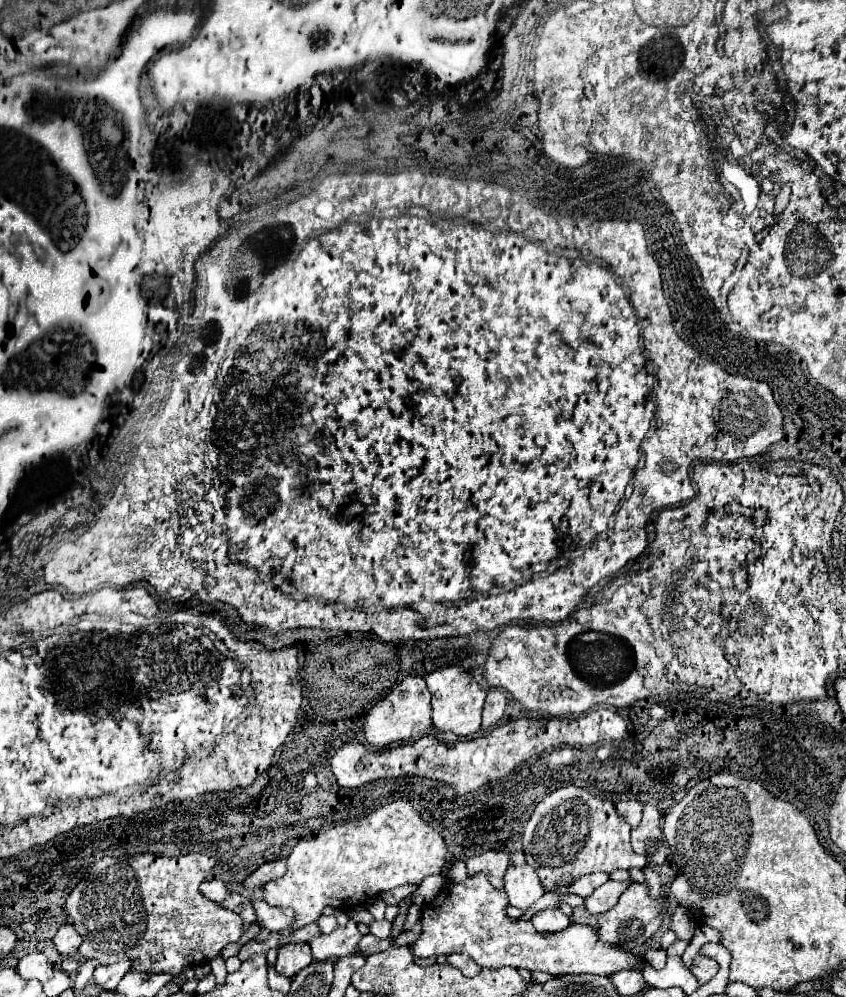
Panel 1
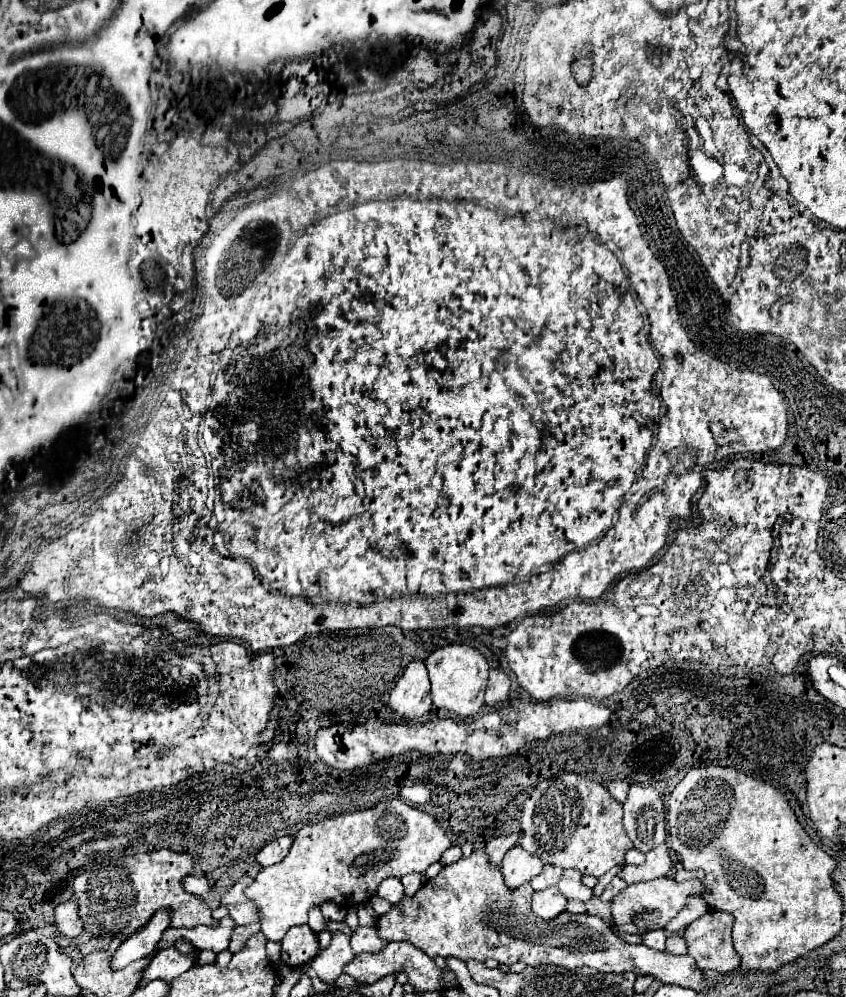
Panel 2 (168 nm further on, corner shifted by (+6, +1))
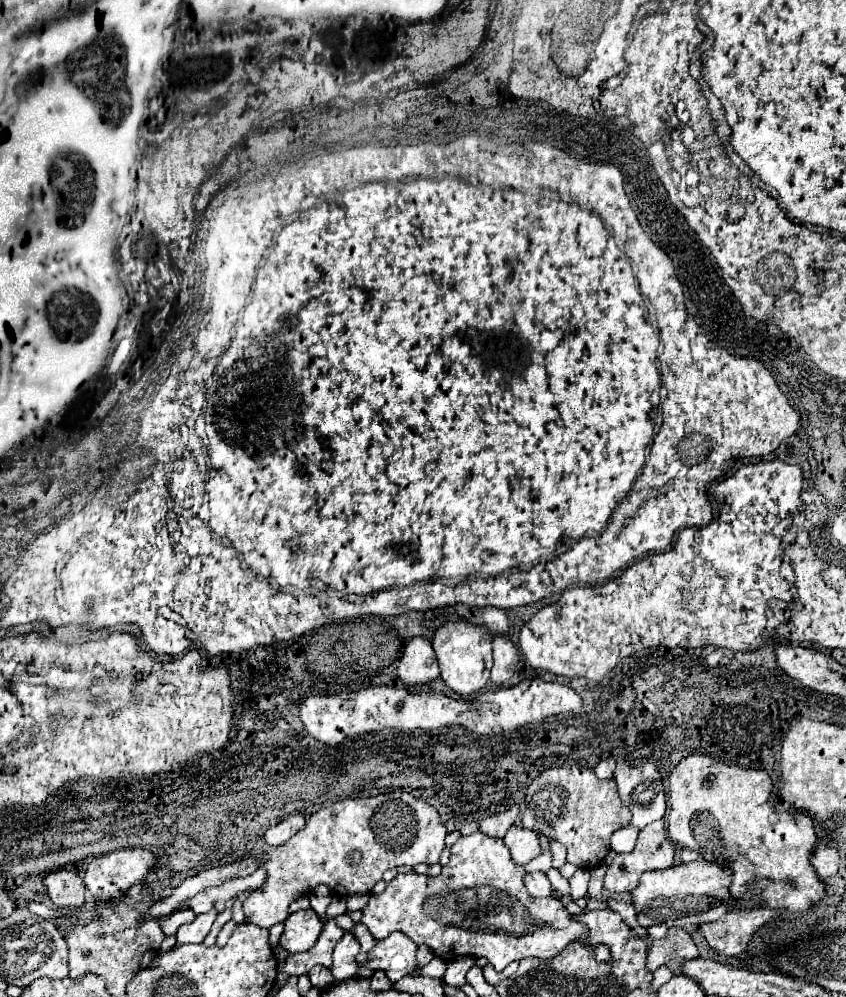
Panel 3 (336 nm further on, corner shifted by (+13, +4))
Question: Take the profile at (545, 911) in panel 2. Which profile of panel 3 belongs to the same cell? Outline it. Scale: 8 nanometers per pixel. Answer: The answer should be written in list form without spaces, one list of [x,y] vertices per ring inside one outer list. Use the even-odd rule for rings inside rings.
[[[542,871],[526,873],[524,885],[526,885],[528,893],[534,895],[534,897],[550,897],[552,895],[552,885],[550,885],[548,877]]]

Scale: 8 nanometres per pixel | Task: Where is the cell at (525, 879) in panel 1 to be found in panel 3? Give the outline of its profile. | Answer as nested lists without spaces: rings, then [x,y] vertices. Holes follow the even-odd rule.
[[[512,825],[508,829],[504,843],[510,849],[514,863],[518,863],[518,865],[526,865],[530,859],[534,859],[538,853],[542,853],[538,835],[534,831],[518,827],[518,825]]]

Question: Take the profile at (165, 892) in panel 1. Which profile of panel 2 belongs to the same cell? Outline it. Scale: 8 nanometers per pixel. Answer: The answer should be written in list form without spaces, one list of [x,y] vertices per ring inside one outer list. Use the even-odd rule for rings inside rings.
[[[171,850],[125,854],[91,866],[91,870],[79,874],[71,884],[85,932],[93,936],[115,936],[123,942],[141,930],[157,910],[169,912],[169,928],[195,928],[201,924],[217,928],[219,920],[211,916],[207,902],[183,888],[183,878],[193,870],[193,866],[195,860],[191,854]]]

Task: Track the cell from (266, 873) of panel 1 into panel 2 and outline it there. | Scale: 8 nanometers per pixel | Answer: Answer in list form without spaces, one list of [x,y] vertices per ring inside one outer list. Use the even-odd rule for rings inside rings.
[[[289,836],[277,838],[277,840],[269,842],[269,844],[267,844],[259,854],[257,854],[255,862],[259,862],[259,866],[261,866],[261,868],[263,868],[263,866],[279,864],[279,862],[287,856],[287,852],[289,852],[291,844],[293,844],[293,838],[289,838]]]

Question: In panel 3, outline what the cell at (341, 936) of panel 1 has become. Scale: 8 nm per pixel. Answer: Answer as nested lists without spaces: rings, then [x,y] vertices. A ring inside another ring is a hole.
[[[392,933],[388,939],[378,941],[372,953],[358,953],[358,963],[386,971],[390,981],[398,981],[420,969],[416,961],[416,945],[404,933]]]

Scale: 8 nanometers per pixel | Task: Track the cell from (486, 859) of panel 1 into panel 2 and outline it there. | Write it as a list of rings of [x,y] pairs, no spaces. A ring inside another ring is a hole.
[[[517,834],[511,836],[501,836],[501,838],[491,838],[487,842],[477,842],[473,850],[487,850],[487,858],[491,858],[491,866],[499,866],[507,850],[511,850],[517,844]]]

